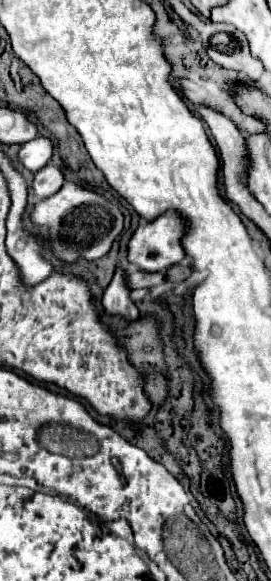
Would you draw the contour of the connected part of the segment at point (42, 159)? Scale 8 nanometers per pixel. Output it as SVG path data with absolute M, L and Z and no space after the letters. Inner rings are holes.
M34 138L26 144L20 146L20 152L18 152L18 162L30 170L30 172L38 172L40 168L44 168L52 156L52 148L54 148L54 142L50 138Z

